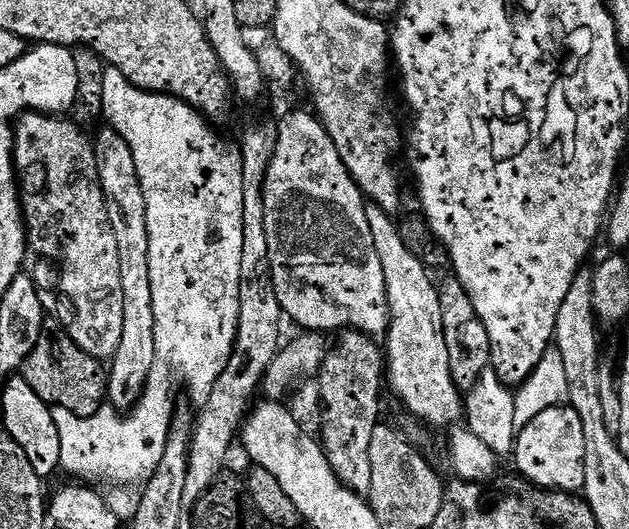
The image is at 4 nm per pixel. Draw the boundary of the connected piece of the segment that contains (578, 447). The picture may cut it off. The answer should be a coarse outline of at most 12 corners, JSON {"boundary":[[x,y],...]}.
{"boundary":[[569,404],[517,430],[532,486],[584,490],[584,427]]}

